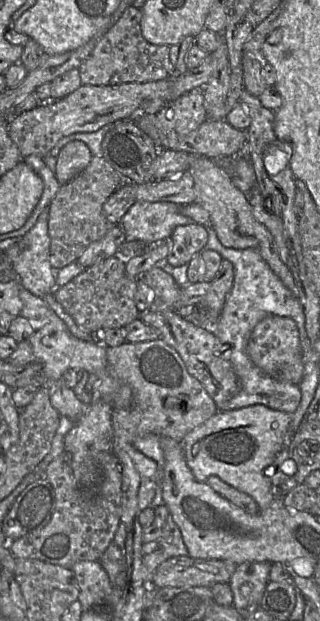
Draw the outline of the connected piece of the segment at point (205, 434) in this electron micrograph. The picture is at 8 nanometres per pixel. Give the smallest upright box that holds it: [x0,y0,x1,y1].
[180,404,292,511]

